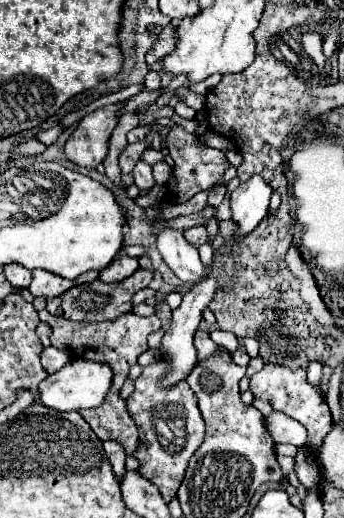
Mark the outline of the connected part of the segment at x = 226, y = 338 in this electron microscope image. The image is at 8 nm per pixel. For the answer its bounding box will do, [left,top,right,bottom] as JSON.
[210,330,238,353]

